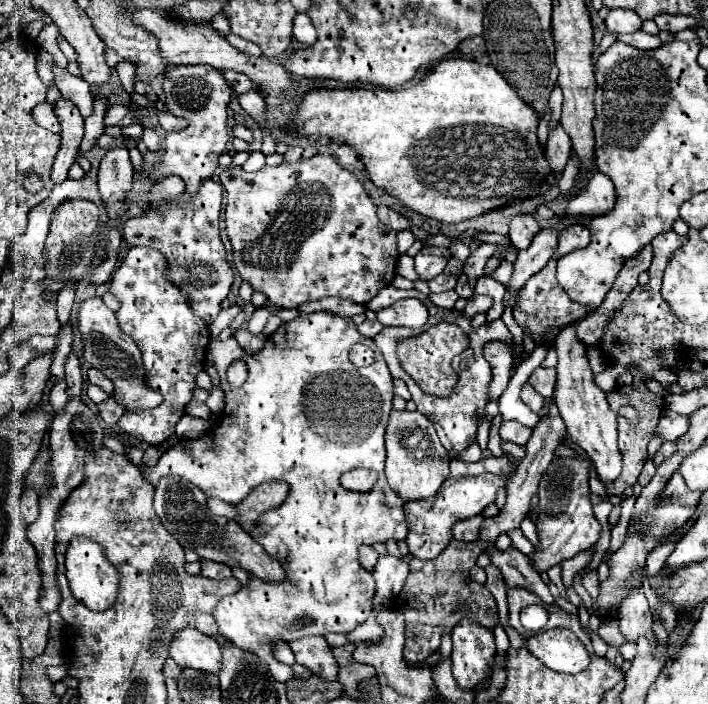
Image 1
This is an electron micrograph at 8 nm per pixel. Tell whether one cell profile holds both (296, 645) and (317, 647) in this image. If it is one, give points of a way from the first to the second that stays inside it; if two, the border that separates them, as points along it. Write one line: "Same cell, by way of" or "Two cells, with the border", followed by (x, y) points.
Same cell, by way of (309, 642)

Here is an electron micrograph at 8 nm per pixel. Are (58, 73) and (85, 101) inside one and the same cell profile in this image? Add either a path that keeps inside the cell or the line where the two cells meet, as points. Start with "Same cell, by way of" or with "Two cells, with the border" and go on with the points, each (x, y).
Same cell, by way of (76, 86)

